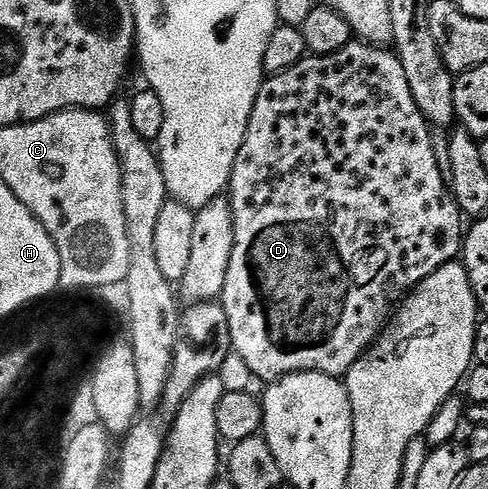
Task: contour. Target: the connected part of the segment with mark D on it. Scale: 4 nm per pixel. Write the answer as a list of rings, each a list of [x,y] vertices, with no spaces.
[[[352,42],[346,44],[337,54],[325,54],[324,56],[304,56],[297,66],[289,66],[289,70],[268,75],[264,79],[261,90],[257,94],[257,102],[253,102],[253,114],[249,114],[249,126],[245,130],[245,142],[241,142],[241,150],[237,150],[237,162],[233,162],[233,174],[229,185],[229,199],[233,218],[235,219],[235,245],[233,246],[233,258],[229,258],[229,274],[225,274],[225,286],[221,297],[222,308],[228,318],[229,334],[231,335],[231,347],[234,355],[239,355],[243,359],[243,364],[255,376],[260,376],[263,382],[279,380],[283,376],[288,376],[294,372],[320,372],[340,378],[346,377],[347,371],[357,362],[363,353],[371,347],[379,338],[380,332],[387,326],[388,320],[393,315],[393,309],[406,297],[411,289],[416,288],[429,274],[433,274],[441,266],[452,263],[463,251],[463,238],[465,235],[465,217],[459,211],[448,181],[445,179],[445,172],[439,169],[441,156],[435,153],[435,144],[431,141],[433,129],[427,123],[427,119],[417,110],[417,102],[413,102],[413,90],[409,90],[409,82],[405,78],[405,69],[402,68],[398,56],[390,47],[377,44],[365,44],[362,42]]]

